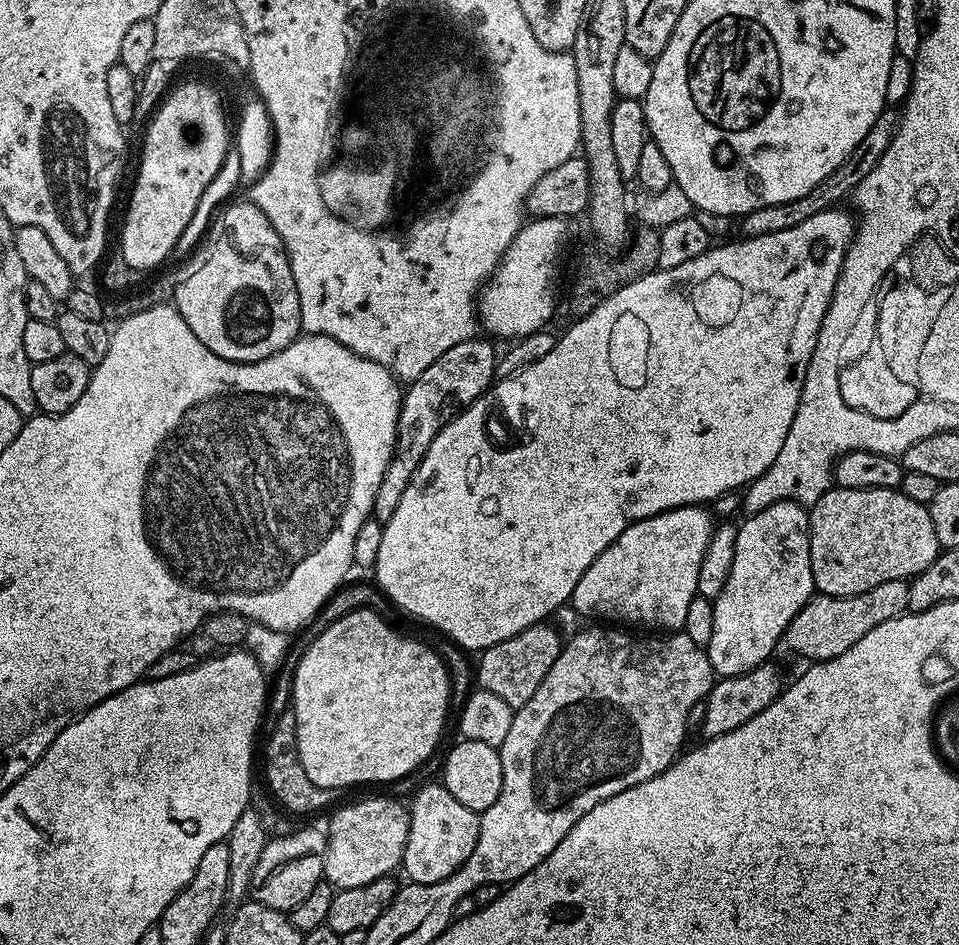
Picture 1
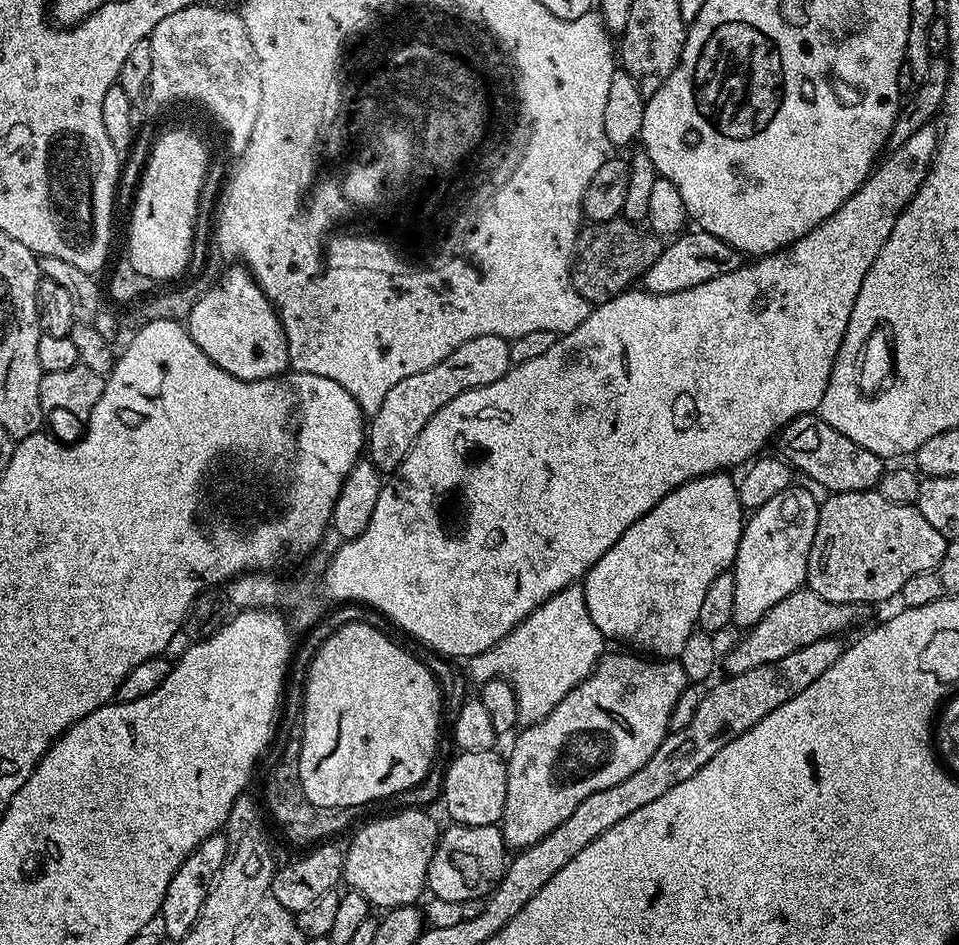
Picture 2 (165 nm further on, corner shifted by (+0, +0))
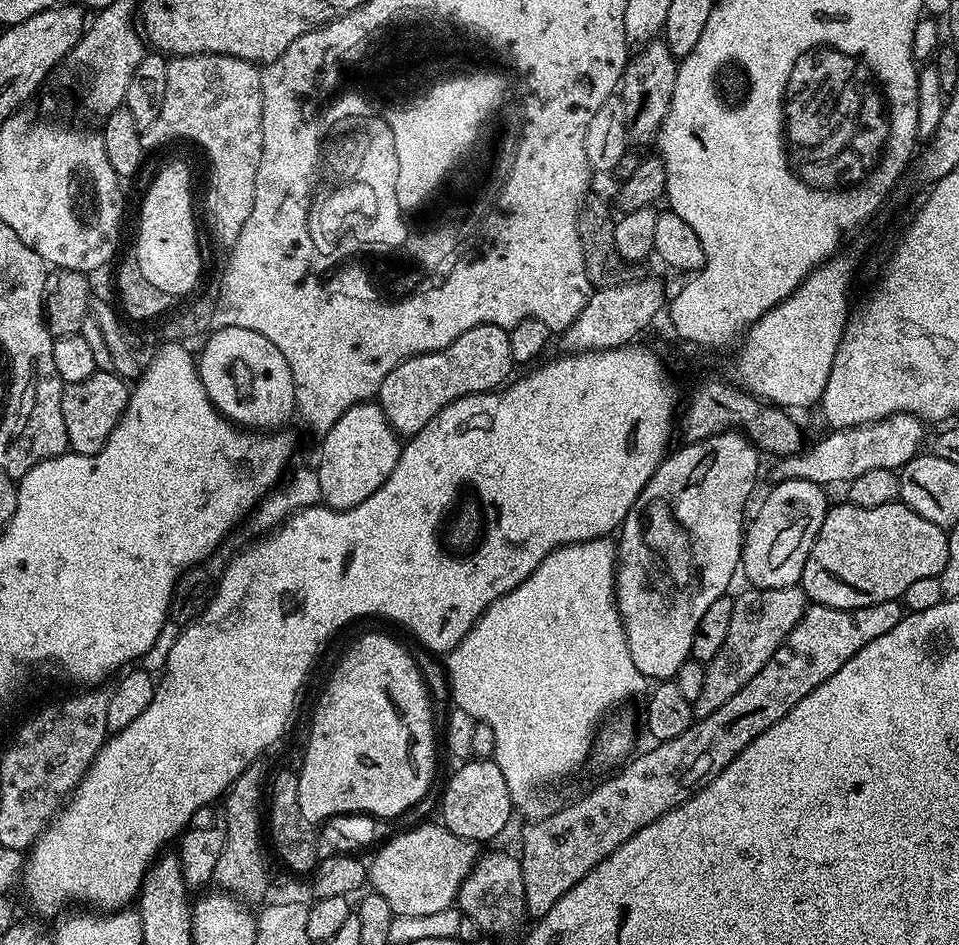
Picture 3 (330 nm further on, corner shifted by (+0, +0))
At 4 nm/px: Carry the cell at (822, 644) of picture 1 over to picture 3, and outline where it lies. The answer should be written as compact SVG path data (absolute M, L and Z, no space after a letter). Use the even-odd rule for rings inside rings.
M799 586L790 588L753 588L734 599L734 614L730 614L730 627L726 633L726 642L718 649L718 654L706 662L704 673L706 682L702 686L702 694L692 705L693 717L699 718L714 714L718 706L730 702L766 662L775 654L784 641L788 639L790 630L800 624L806 607L804 589Z

